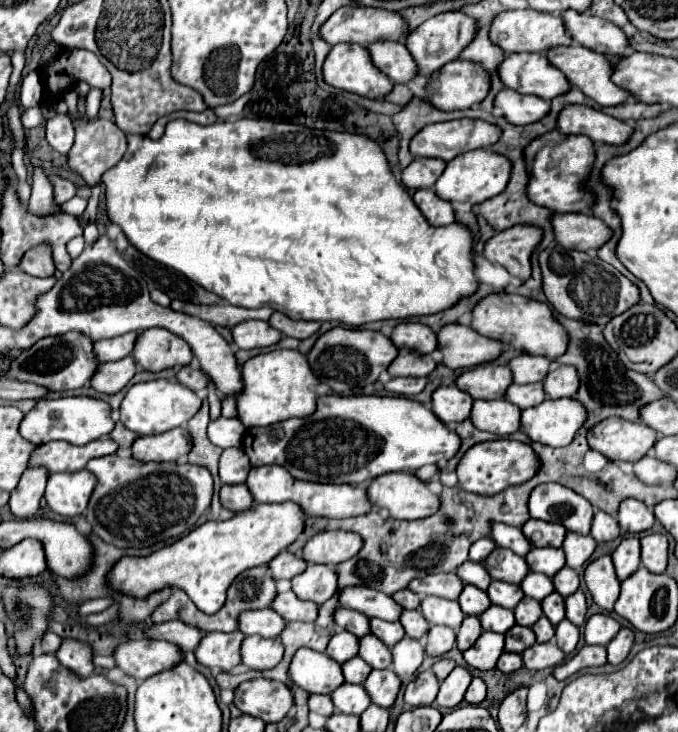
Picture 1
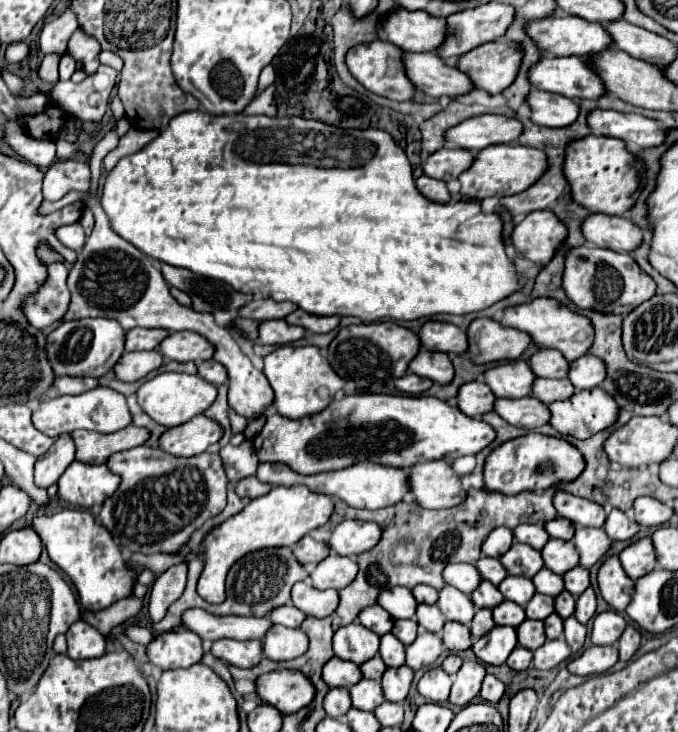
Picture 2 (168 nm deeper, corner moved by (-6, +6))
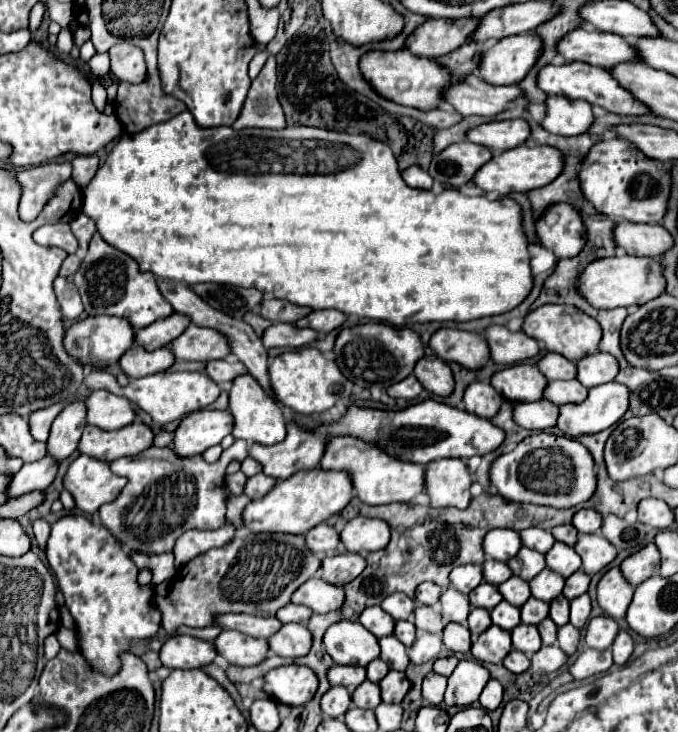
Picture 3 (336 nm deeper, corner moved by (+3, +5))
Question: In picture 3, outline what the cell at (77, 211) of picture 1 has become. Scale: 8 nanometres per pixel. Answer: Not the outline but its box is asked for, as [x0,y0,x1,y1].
[14,161,72,221]

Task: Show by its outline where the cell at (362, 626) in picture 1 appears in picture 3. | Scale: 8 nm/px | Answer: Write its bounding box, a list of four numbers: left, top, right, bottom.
[358,605,394,639]

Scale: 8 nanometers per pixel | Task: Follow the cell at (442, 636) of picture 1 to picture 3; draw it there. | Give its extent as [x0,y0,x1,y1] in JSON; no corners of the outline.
[444,623,472,653]

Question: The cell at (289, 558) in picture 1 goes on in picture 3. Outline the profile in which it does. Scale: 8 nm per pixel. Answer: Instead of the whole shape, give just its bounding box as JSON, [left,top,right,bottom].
[306,523,340,553]

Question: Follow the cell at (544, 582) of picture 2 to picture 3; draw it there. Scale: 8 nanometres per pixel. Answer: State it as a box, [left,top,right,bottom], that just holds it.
[530,569,566,603]

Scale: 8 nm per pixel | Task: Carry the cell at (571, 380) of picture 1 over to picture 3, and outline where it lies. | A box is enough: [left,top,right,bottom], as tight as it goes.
[578,353,620,387]

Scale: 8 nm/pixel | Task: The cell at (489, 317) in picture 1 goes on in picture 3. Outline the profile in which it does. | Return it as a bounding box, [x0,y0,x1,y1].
[524,305,602,361]

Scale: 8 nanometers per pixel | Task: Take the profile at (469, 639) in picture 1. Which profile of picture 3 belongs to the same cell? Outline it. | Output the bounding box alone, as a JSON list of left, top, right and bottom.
[468,609,492,637]

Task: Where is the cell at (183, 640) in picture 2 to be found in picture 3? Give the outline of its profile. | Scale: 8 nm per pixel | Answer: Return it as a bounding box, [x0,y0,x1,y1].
[160,635,216,669]

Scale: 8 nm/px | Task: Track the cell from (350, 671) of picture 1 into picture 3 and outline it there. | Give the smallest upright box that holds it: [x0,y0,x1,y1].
[366,659,390,681]

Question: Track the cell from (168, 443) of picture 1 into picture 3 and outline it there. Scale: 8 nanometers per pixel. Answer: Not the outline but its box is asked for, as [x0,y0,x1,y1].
[174,409,232,457]

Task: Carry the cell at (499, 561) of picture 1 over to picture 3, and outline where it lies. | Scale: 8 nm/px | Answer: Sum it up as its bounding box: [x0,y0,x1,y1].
[508,547,546,581]

